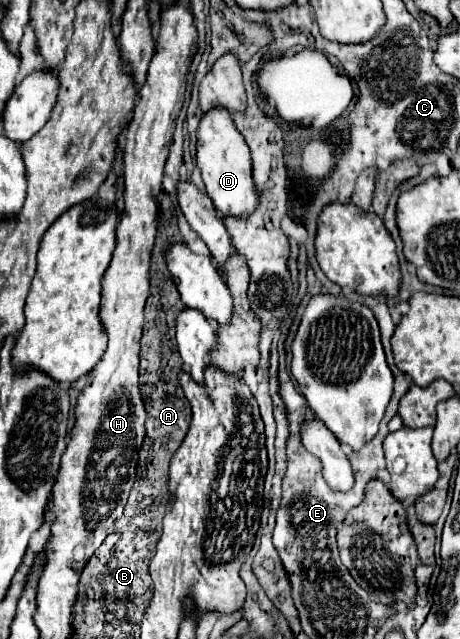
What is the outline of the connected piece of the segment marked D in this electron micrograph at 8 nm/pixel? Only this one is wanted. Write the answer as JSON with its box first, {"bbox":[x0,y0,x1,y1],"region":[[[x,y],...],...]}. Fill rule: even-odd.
{"bbox":[195,108,261,218],"region":[[[213,108],[211,114],[207,112],[203,116],[197,130],[195,164],[201,170],[207,196],[213,200],[215,208],[223,216],[249,218],[255,212],[255,204],[261,202],[261,194],[253,180],[251,152],[247,142],[243,142],[243,136],[237,132],[231,114],[225,108]]]}

